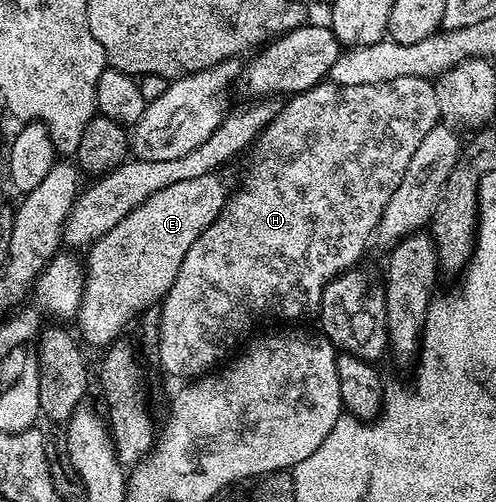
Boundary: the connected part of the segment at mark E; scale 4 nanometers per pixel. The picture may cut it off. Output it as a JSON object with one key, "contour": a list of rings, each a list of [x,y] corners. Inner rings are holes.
{"contour":[[[213,173],[166,185],[166,189],[154,193],[145,203],[138,205],[138,209],[122,217],[122,221],[118,221],[110,233],[87,248],[84,291],[80,294],[78,316],[79,338],[85,344],[88,342],[104,347],[119,340],[125,334],[124,326],[132,318],[135,320],[148,308],[155,308],[168,294],[178,277],[178,269],[182,269],[182,260],[186,258],[186,253],[190,253],[190,245],[194,245],[200,234],[224,212],[224,205],[230,198],[230,191],[224,188],[224,183],[218,176],[219,174]]]}

